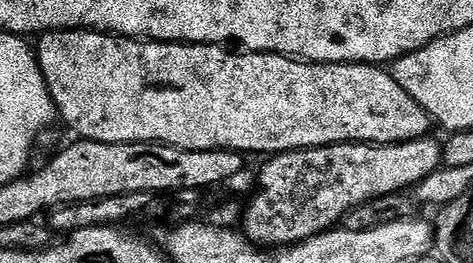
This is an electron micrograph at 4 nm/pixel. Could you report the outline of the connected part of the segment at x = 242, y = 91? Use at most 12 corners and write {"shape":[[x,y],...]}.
{"shape":[[45,31],[80,139],[271,157],[423,139],[370,63]]}

